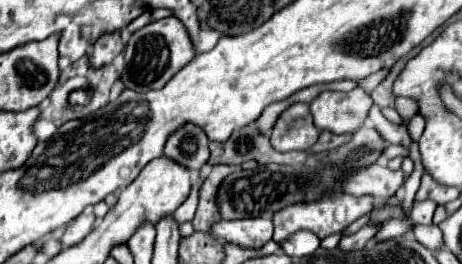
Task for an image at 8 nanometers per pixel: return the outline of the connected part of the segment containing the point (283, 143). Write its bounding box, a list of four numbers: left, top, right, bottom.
[269,102,321,152]

